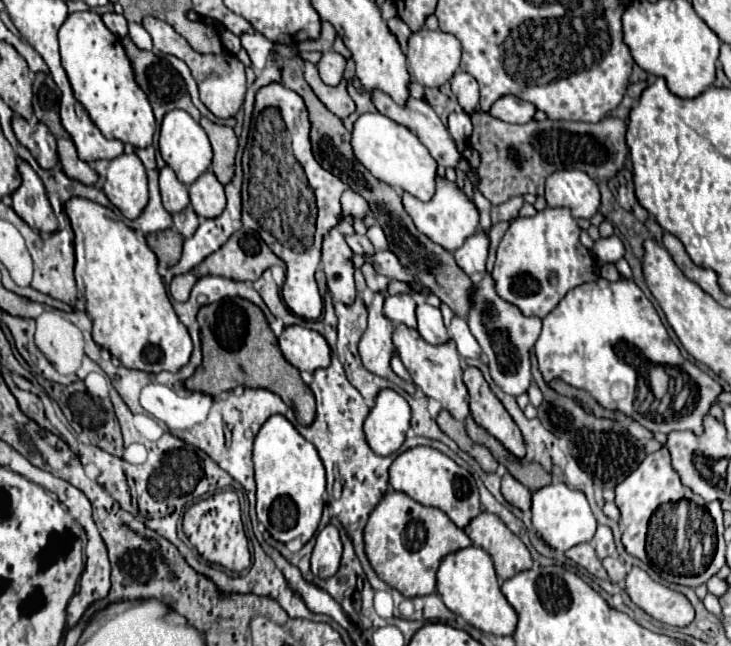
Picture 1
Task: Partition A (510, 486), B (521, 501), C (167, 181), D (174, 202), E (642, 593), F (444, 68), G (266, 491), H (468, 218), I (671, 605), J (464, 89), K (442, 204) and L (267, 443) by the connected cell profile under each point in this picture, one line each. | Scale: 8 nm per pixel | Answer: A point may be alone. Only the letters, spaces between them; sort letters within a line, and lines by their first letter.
A B
C D
E I
F
G L
H K
J

